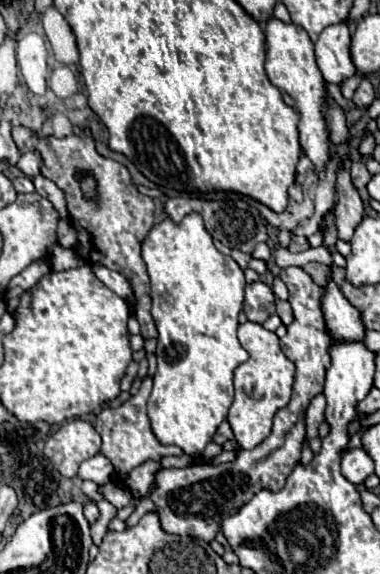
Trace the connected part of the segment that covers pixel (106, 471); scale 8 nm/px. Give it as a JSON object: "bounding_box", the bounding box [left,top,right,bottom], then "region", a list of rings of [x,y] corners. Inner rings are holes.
{"bounding_box":[77,454,115,484],"region":[[[97,454],[89,460],[85,460],[77,472],[79,480],[93,480],[97,484],[107,484],[113,480],[113,476],[115,476],[113,464],[103,454]]]}

